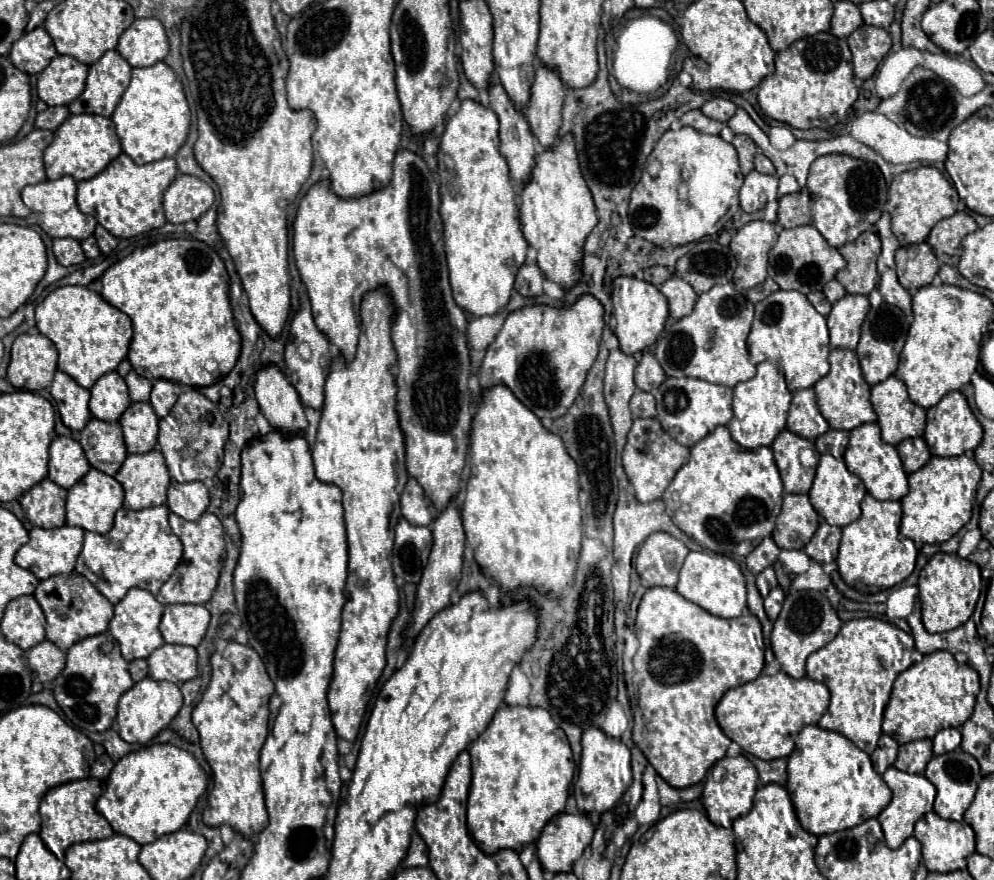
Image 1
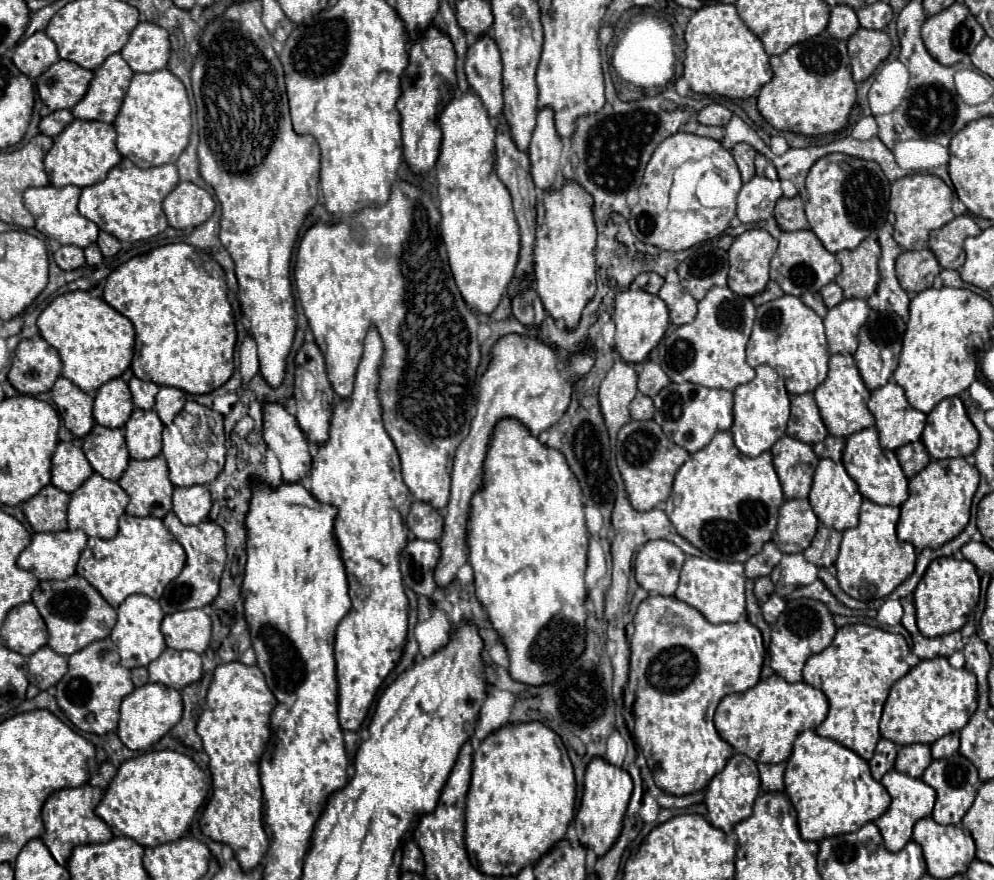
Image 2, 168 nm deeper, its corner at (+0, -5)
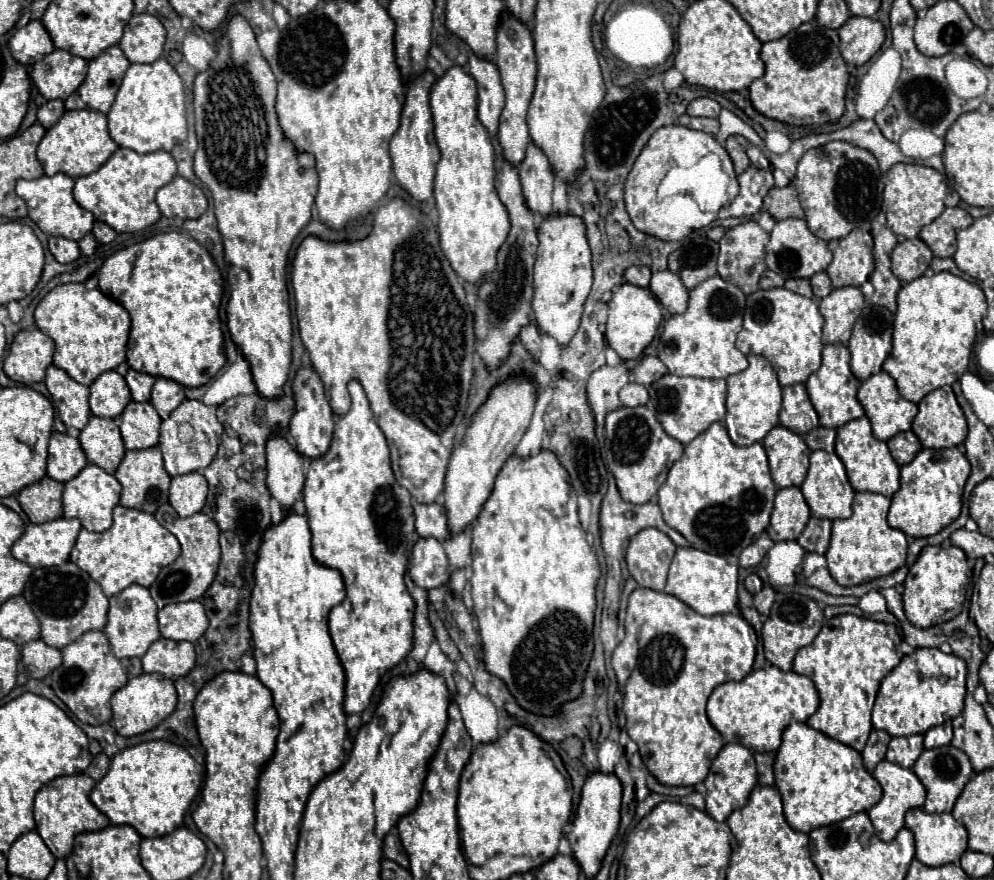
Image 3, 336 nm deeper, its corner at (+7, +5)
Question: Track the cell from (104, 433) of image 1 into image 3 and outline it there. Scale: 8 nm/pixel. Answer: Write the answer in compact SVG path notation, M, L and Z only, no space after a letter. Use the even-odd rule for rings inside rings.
M92 416L86 428L80 432L80 444L88 462L114 474L126 448L120 430L114 420Z

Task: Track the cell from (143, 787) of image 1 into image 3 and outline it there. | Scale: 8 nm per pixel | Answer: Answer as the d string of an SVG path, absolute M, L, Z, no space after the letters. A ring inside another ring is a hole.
M152 740L116 754L108 774L90 792L90 800L112 824L128 824L136 828L140 836L156 838L174 832L182 824L200 784L202 766L198 766L184 748L168 740Z

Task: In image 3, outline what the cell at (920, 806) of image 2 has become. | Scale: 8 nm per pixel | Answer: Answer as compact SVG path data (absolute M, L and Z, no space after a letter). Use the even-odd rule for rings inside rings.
M882 760L882 762L874 768L872 776L880 782L884 794L882 794L882 800L868 810L868 816L870 816L870 820L872 820L872 824L874 824L876 836L878 836L880 840L884 840L884 842L890 842L890 840L898 834L898 830L904 828L904 814L906 814L910 808L920 808L920 806L924 804L924 800L926 800L926 788L922 786L920 778L918 778L912 770L900 768L898 764L892 764L892 762L888 762L888 760Z

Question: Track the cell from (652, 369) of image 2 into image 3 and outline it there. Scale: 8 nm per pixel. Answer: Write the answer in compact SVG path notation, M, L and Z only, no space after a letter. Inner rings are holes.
M642 356L640 362L638 362L638 366L632 370L634 380L638 384L642 384L642 386L652 384L654 380L662 378L666 372L668 372L668 368L656 356Z

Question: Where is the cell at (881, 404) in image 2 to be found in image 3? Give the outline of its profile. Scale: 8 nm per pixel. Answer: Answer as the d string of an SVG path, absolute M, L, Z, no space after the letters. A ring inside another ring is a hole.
M878 372L862 382L858 400L872 424L872 434L878 440L888 440L900 432L910 430L918 406L900 396L890 374Z

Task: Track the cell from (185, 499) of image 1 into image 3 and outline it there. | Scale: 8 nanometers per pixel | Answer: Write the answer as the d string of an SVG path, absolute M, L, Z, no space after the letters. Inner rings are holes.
M190 472L172 478L170 504L180 516L192 516L202 510L208 494L208 484L202 474Z

